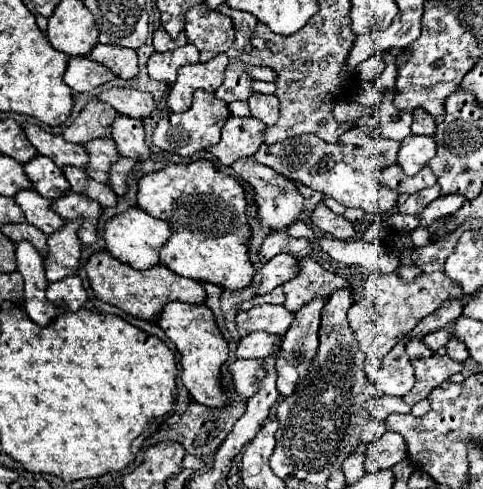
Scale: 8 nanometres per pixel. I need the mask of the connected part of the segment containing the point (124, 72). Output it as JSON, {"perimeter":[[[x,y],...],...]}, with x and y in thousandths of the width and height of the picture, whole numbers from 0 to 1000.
{"perimeter":[[[199,92],[186,108],[186,121],[232,141],[240,157],[273,162],[286,153],[286,112],[273,100],[236,92]]]}

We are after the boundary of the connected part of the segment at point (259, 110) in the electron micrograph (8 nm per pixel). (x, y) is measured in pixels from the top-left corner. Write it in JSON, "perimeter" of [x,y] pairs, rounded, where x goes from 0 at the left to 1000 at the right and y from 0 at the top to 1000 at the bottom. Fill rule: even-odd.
{"perimeter":[[[522,190],[518,202],[509,207],[518,219],[518,231],[547,247],[555,260],[576,247],[576,202],[567,194],[542,194],[542,190]]]}

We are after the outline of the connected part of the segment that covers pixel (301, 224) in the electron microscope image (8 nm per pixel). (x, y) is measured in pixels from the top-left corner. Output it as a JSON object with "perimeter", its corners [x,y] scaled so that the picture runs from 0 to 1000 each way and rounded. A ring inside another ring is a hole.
{"perimeter":[[[613,452],[605,464],[596,464],[592,468],[592,476],[600,476],[605,485],[634,485],[634,489],[642,489],[642,493],[650,493],[650,468],[634,456],[634,452]]]}

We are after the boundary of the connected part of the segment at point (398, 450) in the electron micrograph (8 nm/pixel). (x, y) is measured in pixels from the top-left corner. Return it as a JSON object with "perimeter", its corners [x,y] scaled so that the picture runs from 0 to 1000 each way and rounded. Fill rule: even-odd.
{"perimeter":[[[803,881],[791,898],[762,910],[754,963],[770,967],[783,959],[807,959],[832,939],[841,939],[841,902],[832,890]]]}

